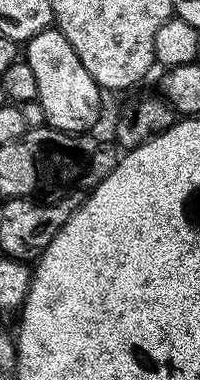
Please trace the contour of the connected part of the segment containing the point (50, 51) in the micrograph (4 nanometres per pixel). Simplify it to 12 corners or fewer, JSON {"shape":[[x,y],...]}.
{"shape":[[56,26],[24,41],[46,125],[78,134],[103,89]]}

